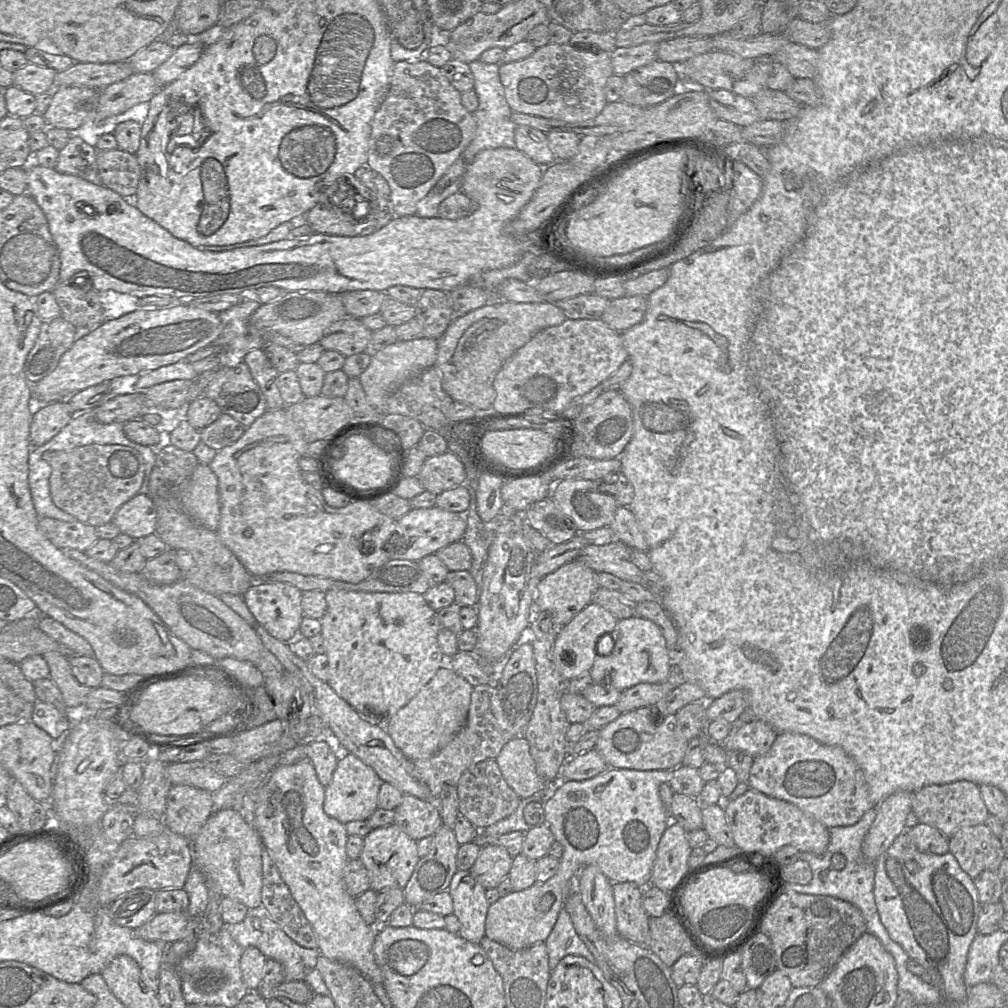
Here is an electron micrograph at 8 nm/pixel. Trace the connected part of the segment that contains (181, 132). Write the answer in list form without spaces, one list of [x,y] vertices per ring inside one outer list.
[[[195,106],[179,117],[171,119],[168,123],[169,129],[171,127],[172,133],[175,128],[176,133],[175,138],[172,140],[173,143],[188,147],[195,147],[198,145],[198,141],[200,141],[207,132],[207,124],[200,111],[201,109]]]

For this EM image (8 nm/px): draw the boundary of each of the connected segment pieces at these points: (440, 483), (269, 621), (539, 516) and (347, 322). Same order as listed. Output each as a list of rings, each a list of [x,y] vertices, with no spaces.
[[[450,451],[427,457],[417,477],[425,490],[436,495],[467,482],[464,464]]]
[[[254,582],[243,595],[244,601],[256,622],[274,638],[289,643],[299,636],[304,613],[301,606],[303,592],[282,582]]]
[[[550,496],[532,503],[522,514],[531,527],[554,545],[564,543],[578,534],[572,519],[559,509]]]
[[[346,316],[334,322],[325,331],[319,343],[324,350],[334,350],[347,357],[364,352],[372,332],[360,319]]]

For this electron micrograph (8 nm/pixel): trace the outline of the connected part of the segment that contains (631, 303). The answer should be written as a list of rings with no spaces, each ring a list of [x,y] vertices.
[[[624,296],[611,300],[599,318],[611,329],[624,332],[640,323],[647,309],[647,296]]]

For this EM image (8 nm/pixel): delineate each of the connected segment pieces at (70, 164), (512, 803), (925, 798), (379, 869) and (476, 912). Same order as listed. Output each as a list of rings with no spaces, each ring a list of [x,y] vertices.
[[[80,137],[70,138],[67,145],[59,151],[54,167],[58,172],[80,177],[88,182],[101,185],[96,156],[97,149]]]
[[[486,759],[468,767],[456,786],[459,799],[458,810],[478,830],[508,817],[520,803],[518,795],[508,786],[495,759]]]
[[[969,780],[923,787],[912,797],[912,812],[915,813],[919,823],[937,828],[947,838],[952,837],[963,826],[984,824],[990,814],[982,799],[979,785]]]
[[[393,823],[372,829],[363,839],[364,846],[359,859],[367,869],[370,888],[376,892],[390,888],[404,889],[420,859],[417,852],[417,841]]]
[[[458,870],[452,877],[448,892],[453,900],[453,914],[461,924],[458,935],[469,942],[480,944],[485,936],[485,922],[490,906],[486,900],[486,888],[469,870]]]

